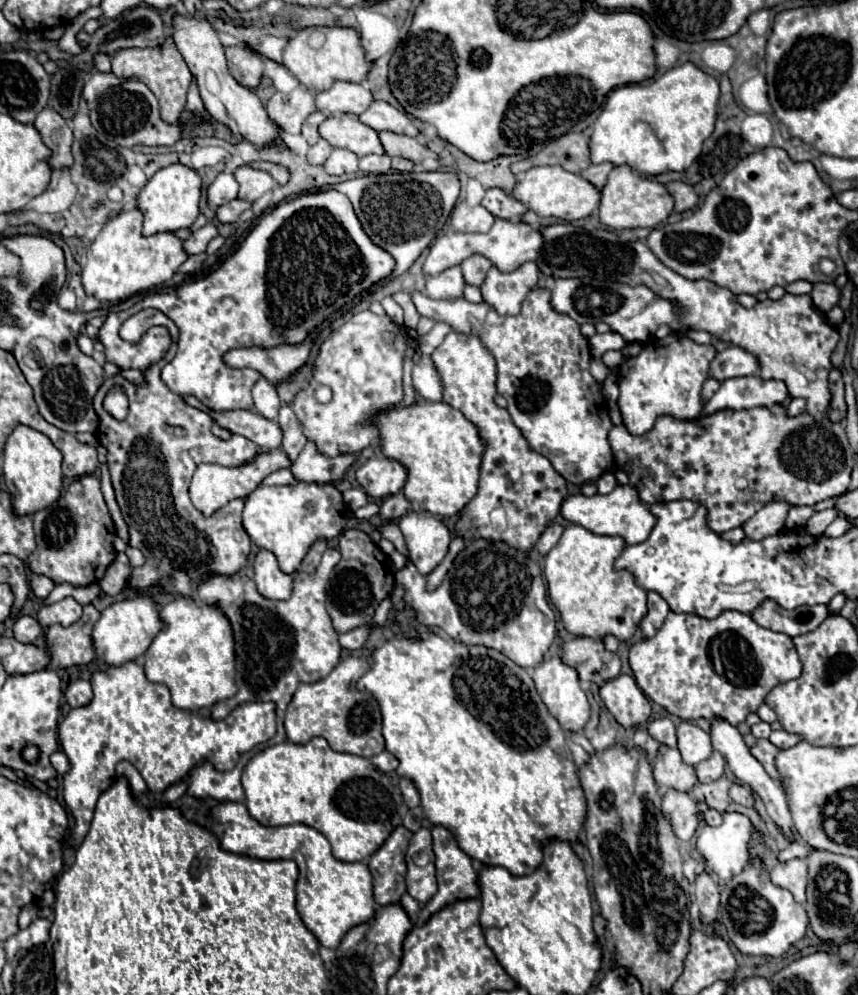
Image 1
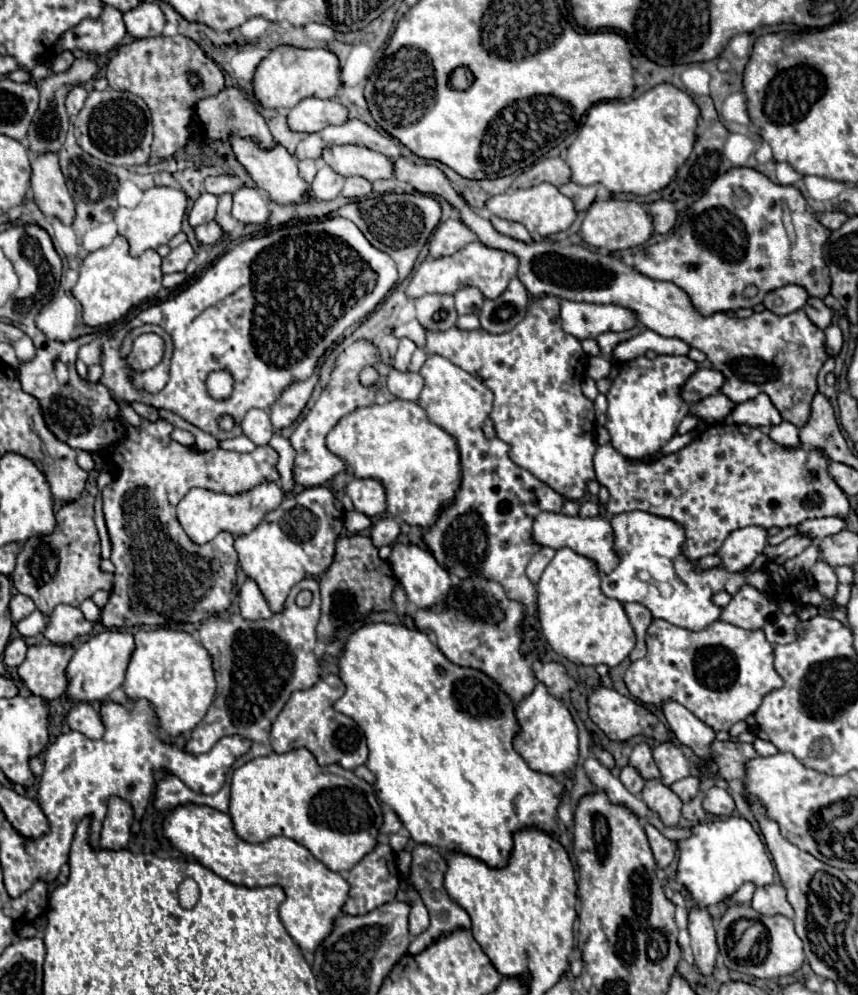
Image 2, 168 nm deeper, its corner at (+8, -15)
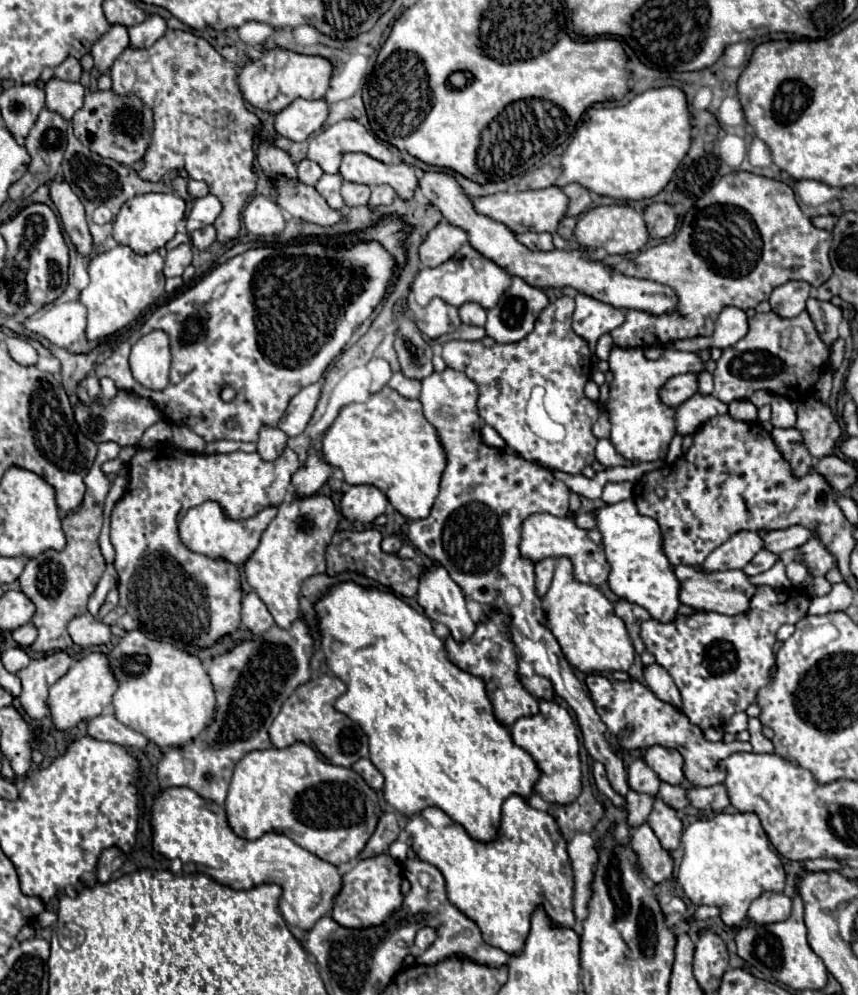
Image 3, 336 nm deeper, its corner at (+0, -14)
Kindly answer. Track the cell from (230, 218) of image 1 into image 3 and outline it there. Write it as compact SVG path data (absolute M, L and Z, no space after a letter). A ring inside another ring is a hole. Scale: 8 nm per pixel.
M207 225L207 227L199 229L199 231L195 231L191 235L191 241L195 243L197 249L207 249L207 247L211 247L217 241L217 231L215 231L213 225Z

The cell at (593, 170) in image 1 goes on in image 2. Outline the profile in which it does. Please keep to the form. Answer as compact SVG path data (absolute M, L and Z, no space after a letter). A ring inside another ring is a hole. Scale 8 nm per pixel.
M567 182L567 184L559 186L559 192L573 200L577 212L587 210L587 208L593 204L593 200L597 198L597 186L595 186L595 184L593 184L593 186L579 186L579 184Z

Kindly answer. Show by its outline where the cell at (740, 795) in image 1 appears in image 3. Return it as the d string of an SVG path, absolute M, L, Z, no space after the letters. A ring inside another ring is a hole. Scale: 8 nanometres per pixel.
M723 783L721 785L711 785L711 787L695 787L695 789L691 789L689 791L689 801L697 809L715 811L715 813L721 813L731 805L727 787Z

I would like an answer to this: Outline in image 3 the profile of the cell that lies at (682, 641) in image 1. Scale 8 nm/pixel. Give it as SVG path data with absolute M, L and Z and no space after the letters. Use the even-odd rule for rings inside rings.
M757 587L757 593L759 595L755 595L753 599L751 599L751 605L749 605L749 611L745 613L745 615L737 615L737 617L729 617L729 615L721 615L721 613L695 613L695 615L689 615L689 617L677 617L677 621L675 623L659 623L657 619L649 619L649 621L645 621L643 625L641 625L641 639L645 641L645 653L641 655L641 661L643 661L643 665L647 667L647 665L653 665L653 663L657 663L657 665L661 665L671 677L673 677L673 681L675 681L675 685L679 687L679 691L681 691L681 697L683 697L683 713L689 717L689 721L693 723L693 725L699 725L703 731L705 729L709 729L709 727L719 727L719 725L727 725L727 721L735 715L735 713L739 713L739 711L745 711L751 703L755 703L757 701L757 691L761 689L761 687L765 687L767 683L771 683L773 679L771 679L771 667L775 665L775 653L773 653L773 647L775 647L775 641L777 641L777 637L775 637L775 633L777 633L777 629L783 625L783 623L797 623L801 617L805 617L805 611L807 611L807 607L809 607L809 597L807 595L803 595L801 591L797 591L797 589L789 589L789 591L775 591L775 589L771 589L771 587Z

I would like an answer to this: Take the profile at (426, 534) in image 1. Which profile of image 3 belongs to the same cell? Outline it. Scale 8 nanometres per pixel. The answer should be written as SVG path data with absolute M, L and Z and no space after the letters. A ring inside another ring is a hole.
M431 565L421 573L417 603L431 621L445 623L453 639L465 641L473 635L475 623L467 611L465 595L445 567Z

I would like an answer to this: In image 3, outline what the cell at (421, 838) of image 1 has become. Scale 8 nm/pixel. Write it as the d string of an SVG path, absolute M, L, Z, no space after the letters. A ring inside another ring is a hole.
M421 927L417 931L417 937L415 937L415 945L419 947L417 951L425 951L433 941L435 941L435 929L433 927Z

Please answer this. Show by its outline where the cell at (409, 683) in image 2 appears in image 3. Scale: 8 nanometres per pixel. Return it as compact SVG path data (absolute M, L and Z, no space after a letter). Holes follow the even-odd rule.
M347 581L347 583L341 583L341 585L333 587L321 601L317 601L317 613L321 617L321 623L319 623L321 647L325 651L327 665L347 685L347 693L337 699L335 709L345 713L351 721L359 723L359 727L367 733L367 737L369 737L369 759L381 771L381 775L385 777L385 785L383 785L385 801L389 805L393 805L397 809L397 813L405 819L411 819L411 817L419 815L427 807L437 807L441 811L445 811L455 823L459 823L469 833L471 839L475 839L479 843L497 841L499 839L499 827L501 827L503 801L511 795L519 795L523 799L529 799L535 793L535 783L539 781L541 771L539 771L539 767L535 767L535 761L531 759L531 755L527 755L527 751L523 751L521 747L515 747L515 743L511 743L509 727L497 721L495 711L493 711L493 703L491 703L491 699L487 695L487 689L485 689L485 681L467 673L467 671L461 671L459 667L455 667L449 661L449 657L445 655L445 643L433 633L431 619L427 619L425 615L411 609L407 603L403 603L393 593L379 591L379 589L363 589L363 587L355 585L353 581Z

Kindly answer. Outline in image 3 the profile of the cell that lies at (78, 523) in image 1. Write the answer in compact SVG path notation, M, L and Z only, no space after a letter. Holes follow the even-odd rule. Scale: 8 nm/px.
M101 443L99 445L95 463L85 477L85 485L87 485L85 499L75 513L69 513L63 519L63 531L67 537L65 549L61 553L45 551L43 555L29 559L21 577L19 577L21 591L37 607L37 611L31 619L31 623L39 631L35 643L31 645L33 651L39 651L39 653L57 651L57 649L65 651L73 645L73 641L67 633L67 623L71 621L71 617L87 611L87 601L93 595L93 591L95 591L95 587L105 571L105 559L101 555L97 539L99 539L99 531L101 531L101 523L103 523L103 501L105 501L107 491L109 491L109 481L105 479L101 465L105 461L115 459L119 455L119 449L121 447L117 443Z

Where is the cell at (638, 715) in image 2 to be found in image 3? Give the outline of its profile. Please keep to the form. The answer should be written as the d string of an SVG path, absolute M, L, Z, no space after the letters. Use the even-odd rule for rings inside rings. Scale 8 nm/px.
M591 673L587 675L587 687L589 693L593 695L593 705L601 721L607 725L607 739L615 749L631 751L635 747L647 749L653 745L677 749L685 759L685 777L699 787L723 783L727 773L719 767L719 763L733 753L753 751L751 743L743 741L731 741L731 743L707 741L701 727L689 723L689 719L679 709L663 703L653 691L649 691L639 681L611 681L605 675Z

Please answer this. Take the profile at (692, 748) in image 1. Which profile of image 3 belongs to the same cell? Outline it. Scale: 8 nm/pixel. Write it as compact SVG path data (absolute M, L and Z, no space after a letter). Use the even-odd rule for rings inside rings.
M653 745L645 753L645 763L659 775L661 781L677 785L685 781L685 761L679 751L667 749L661 745Z

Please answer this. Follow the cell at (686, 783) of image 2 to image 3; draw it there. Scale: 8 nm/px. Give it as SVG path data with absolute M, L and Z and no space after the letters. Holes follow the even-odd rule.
M661 783L661 789L657 793L659 799L663 799L667 805L671 805L673 809L681 811L689 805L687 799L687 789L683 785L669 785L669 783Z

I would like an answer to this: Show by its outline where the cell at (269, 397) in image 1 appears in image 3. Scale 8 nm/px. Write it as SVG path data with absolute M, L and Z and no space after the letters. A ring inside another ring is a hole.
M261 427L259 441L257 441L257 453L265 461L273 461L281 455L285 441L287 441L287 435L279 427Z

